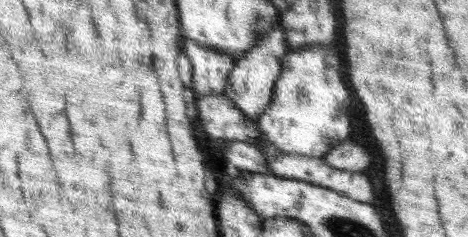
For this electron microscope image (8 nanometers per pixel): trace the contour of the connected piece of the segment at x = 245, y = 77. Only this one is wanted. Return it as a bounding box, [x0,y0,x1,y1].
[223,20,288,121]

